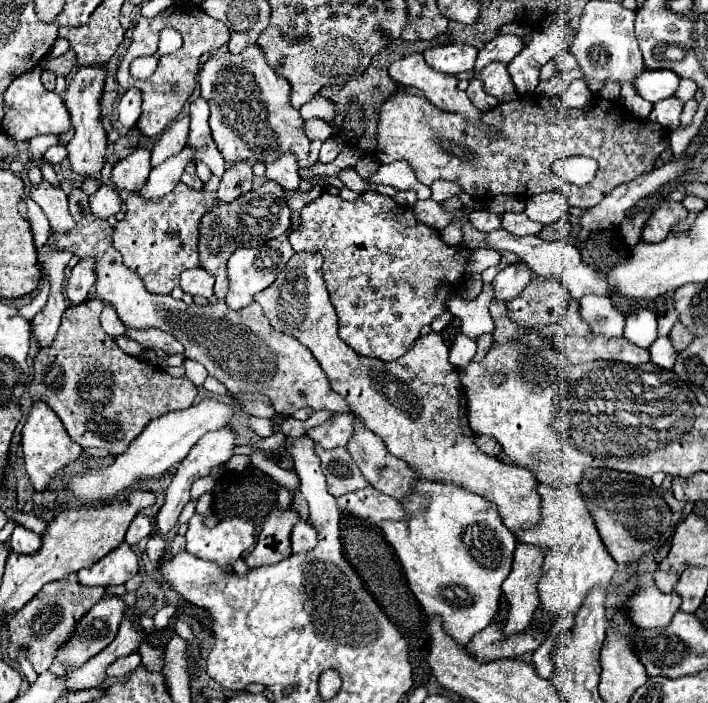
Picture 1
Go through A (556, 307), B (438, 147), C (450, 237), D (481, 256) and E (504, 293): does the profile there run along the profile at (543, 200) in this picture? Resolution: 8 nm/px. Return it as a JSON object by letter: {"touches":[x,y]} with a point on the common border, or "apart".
{"A":"apart","B":{"touches":[550,191]},"C":"apart","D":"apart","E":"apart"}

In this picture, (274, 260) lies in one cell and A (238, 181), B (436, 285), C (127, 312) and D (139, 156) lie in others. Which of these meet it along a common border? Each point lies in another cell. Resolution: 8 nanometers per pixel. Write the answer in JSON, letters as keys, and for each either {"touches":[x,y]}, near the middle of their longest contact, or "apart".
{"A":"apart","B":{"touches":[289,242]},"C":{"touches":[237,309]},"D":"apart"}

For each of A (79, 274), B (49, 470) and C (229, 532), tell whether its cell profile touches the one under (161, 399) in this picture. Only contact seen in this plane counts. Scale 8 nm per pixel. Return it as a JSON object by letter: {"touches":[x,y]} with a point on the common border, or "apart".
{"A":{"touches":[79,303]},"B":{"touches":[60,422]},"C":"apart"}

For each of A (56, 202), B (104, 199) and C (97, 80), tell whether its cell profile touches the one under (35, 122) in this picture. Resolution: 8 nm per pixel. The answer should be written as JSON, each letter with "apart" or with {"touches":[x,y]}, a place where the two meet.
{"A":"apart","B":"apart","C":{"touches":[67,109]}}

